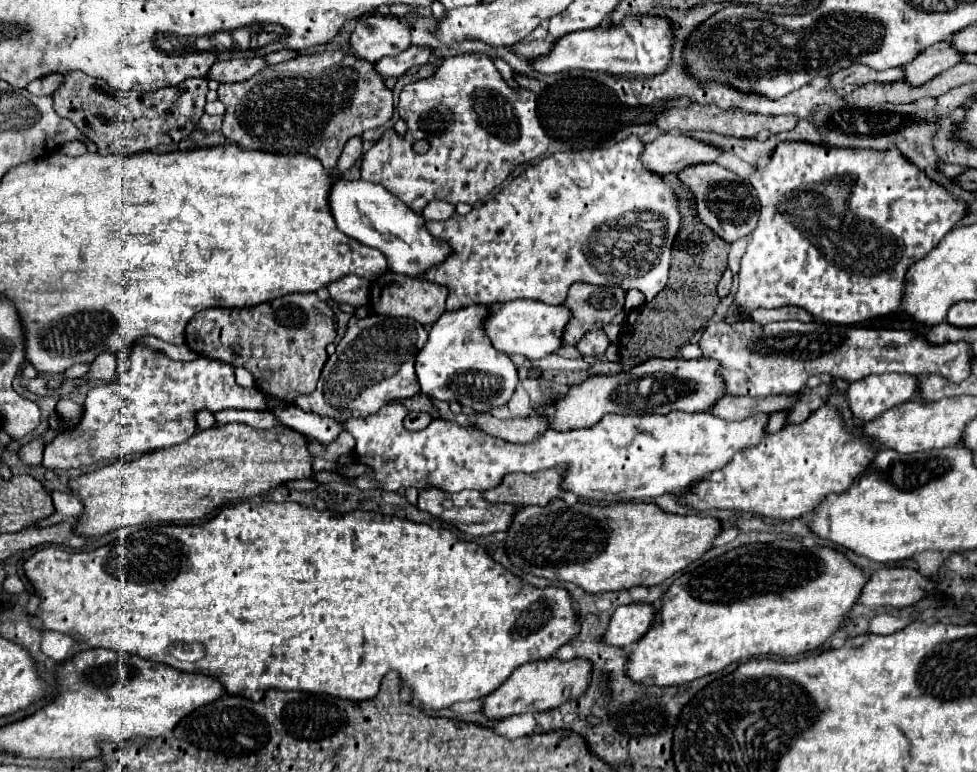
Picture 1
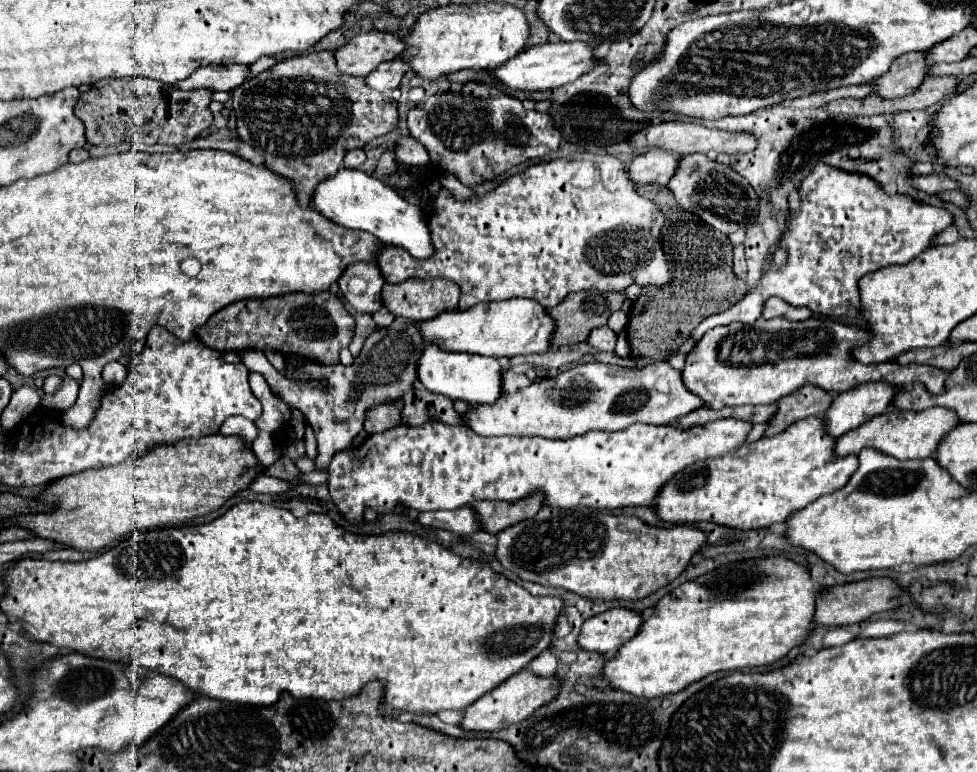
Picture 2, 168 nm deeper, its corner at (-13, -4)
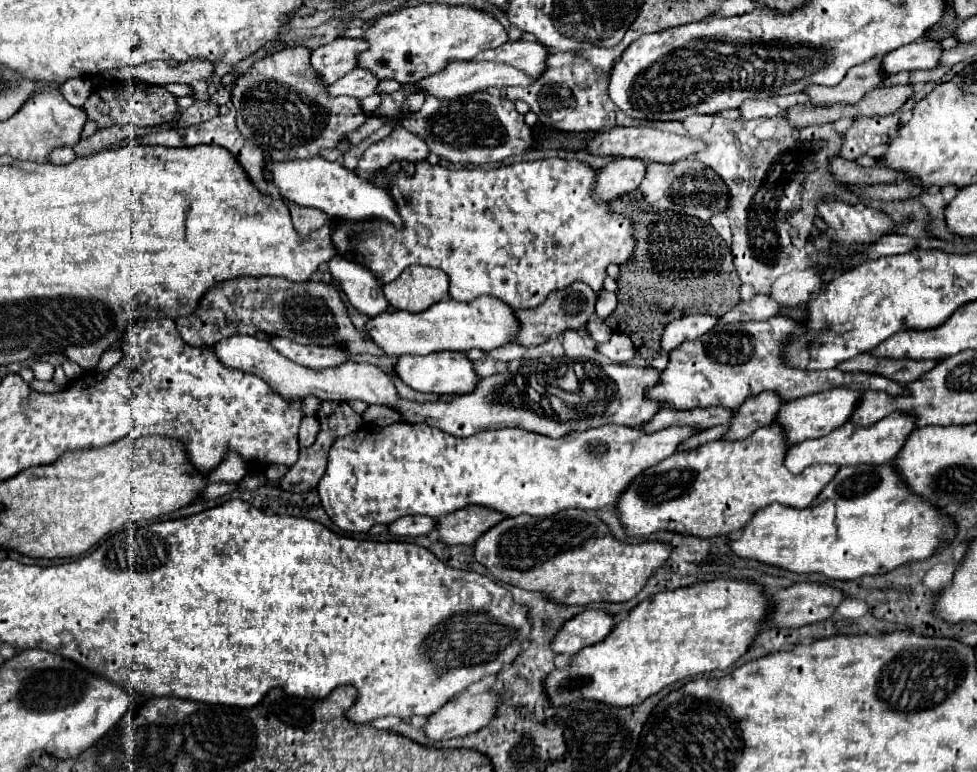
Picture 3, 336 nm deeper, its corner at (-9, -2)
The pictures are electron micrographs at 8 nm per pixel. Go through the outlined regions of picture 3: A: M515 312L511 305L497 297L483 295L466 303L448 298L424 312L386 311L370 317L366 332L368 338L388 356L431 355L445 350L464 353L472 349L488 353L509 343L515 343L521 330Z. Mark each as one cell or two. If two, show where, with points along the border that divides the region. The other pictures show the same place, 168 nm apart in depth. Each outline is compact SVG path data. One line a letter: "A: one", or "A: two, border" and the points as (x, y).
A: one

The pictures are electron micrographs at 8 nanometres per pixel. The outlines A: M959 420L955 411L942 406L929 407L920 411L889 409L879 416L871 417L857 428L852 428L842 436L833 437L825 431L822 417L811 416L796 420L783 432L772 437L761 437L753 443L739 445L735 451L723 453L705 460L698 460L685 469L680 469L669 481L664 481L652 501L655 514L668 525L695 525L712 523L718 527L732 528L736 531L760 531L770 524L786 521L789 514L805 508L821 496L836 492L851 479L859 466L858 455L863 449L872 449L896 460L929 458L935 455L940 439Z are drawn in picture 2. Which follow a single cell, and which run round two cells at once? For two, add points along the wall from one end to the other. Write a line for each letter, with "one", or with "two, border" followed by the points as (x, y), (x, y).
A: two, border (836, 437), (831, 450), (837, 457), (852, 454), (857, 457)

